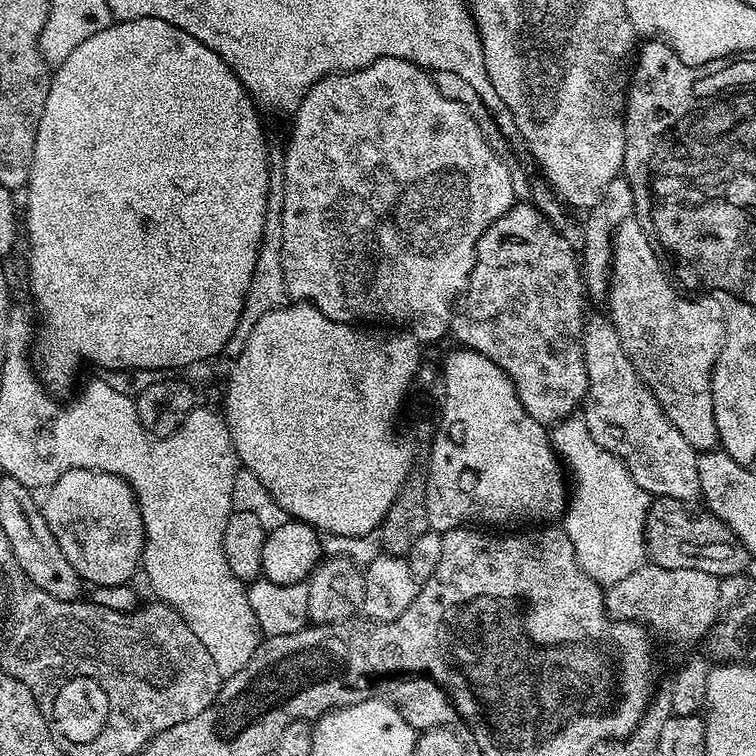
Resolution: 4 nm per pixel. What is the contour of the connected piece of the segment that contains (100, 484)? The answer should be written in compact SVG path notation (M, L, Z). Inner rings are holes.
M75 468L58 482L47 489L43 497L44 517L50 526L50 534L62 546L62 554L66 554L66 562L74 566L81 581L97 584L100 588L116 588L131 578L142 564L144 554L144 516L140 512L140 502L136 499L136 491L131 483L115 472L99 472L98 470L82 470Z

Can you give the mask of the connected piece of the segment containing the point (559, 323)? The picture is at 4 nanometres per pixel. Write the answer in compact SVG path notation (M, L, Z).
M528 202L513 203L512 209L502 218L498 218L484 233L483 238L476 247L476 265L472 268L468 276L468 286L462 293L462 303L458 311L452 317L450 325L451 335L457 336L459 343L465 348L473 348L475 352L482 353L486 358L490 358L516 383L516 389L520 395L521 402L526 406L526 410L534 417L539 424L545 426L555 425L557 422L569 419L572 412L581 407L584 397L588 395L588 375L586 374L586 362L584 361L584 326L586 315L584 316L584 304L586 305L586 293L584 291L584 278L581 265L578 263L577 253L574 251L574 244L564 236L556 233L556 228Z

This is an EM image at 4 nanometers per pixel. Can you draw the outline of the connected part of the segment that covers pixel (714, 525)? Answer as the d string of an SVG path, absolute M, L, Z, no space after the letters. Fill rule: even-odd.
M665 496L655 497L649 503L644 527L647 559L666 570L702 570L721 578L746 571L750 557L740 539L721 520L692 520L691 514L684 508L687 507L681 501Z

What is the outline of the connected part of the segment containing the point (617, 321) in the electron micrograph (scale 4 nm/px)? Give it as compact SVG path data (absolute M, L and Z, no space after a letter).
M635 218L622 222L616 231L616 239L612 241L612 287L608 289L606 306L612 310L610 323L616 327L618 338L634 370L651 390L666 418L697 453L713 451L720 443L720 434L714 420L712 373L716 370L716 363L720 361L728 339L728 322L724 307L712 296L689 298L677 291L660 264L660 257L656 255L652 239Z

